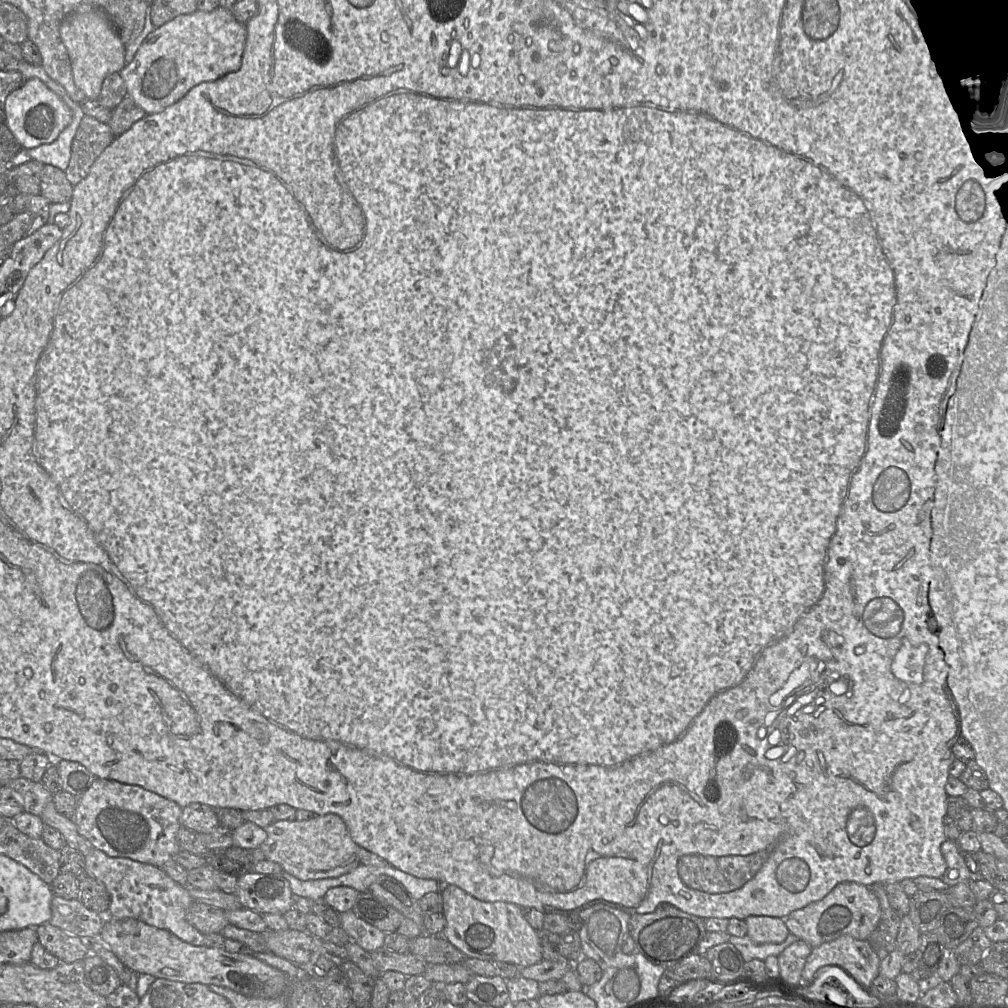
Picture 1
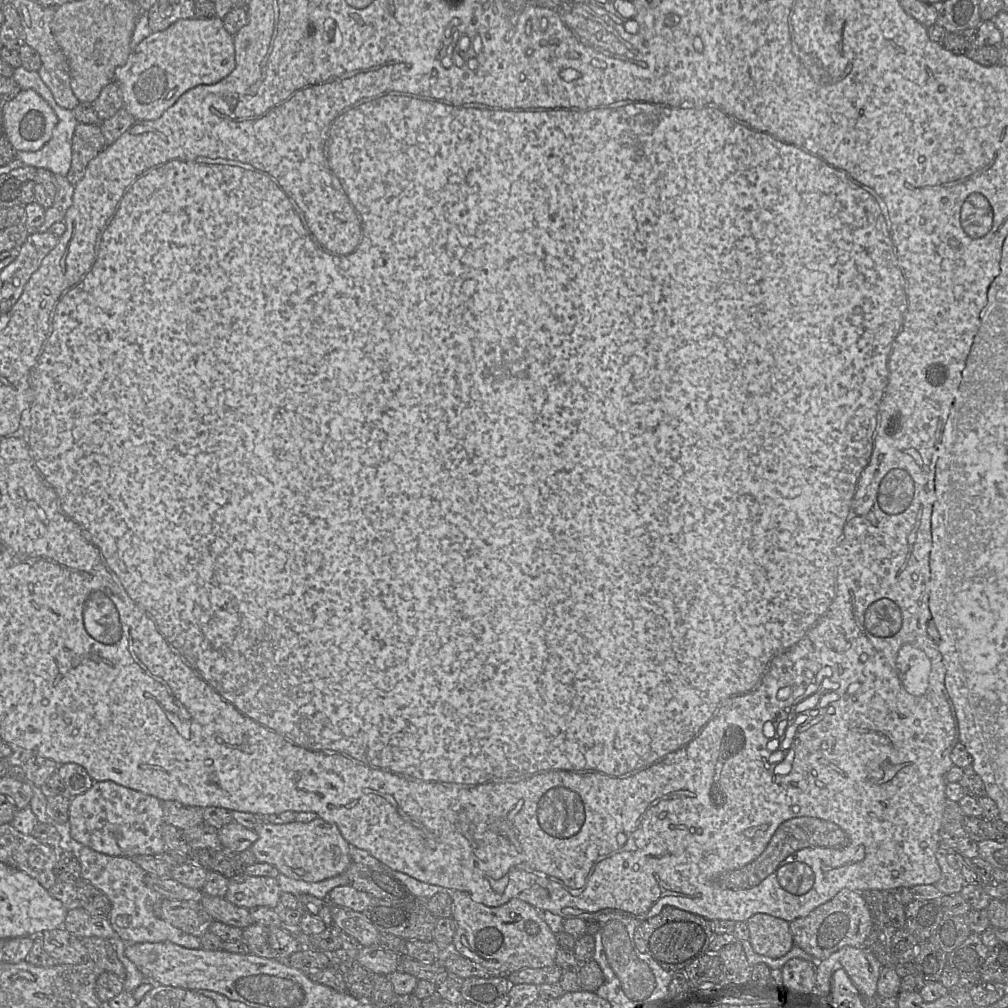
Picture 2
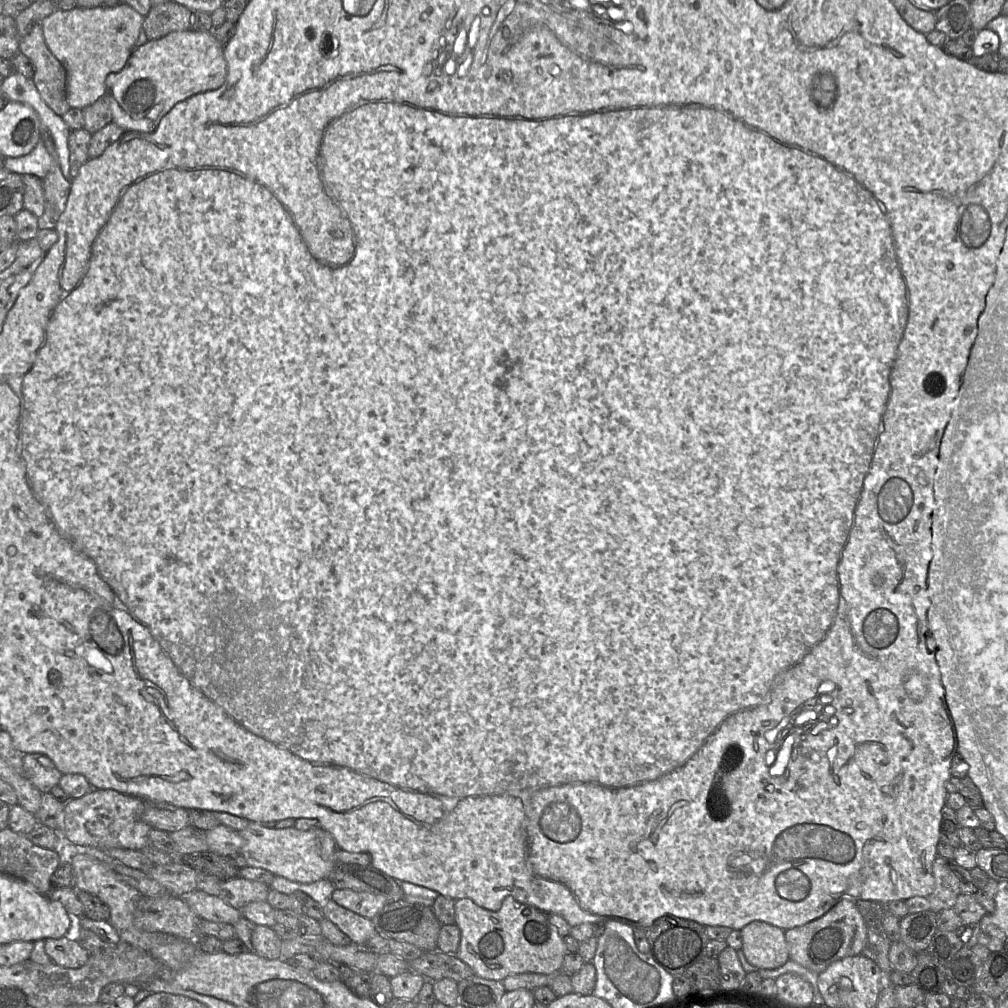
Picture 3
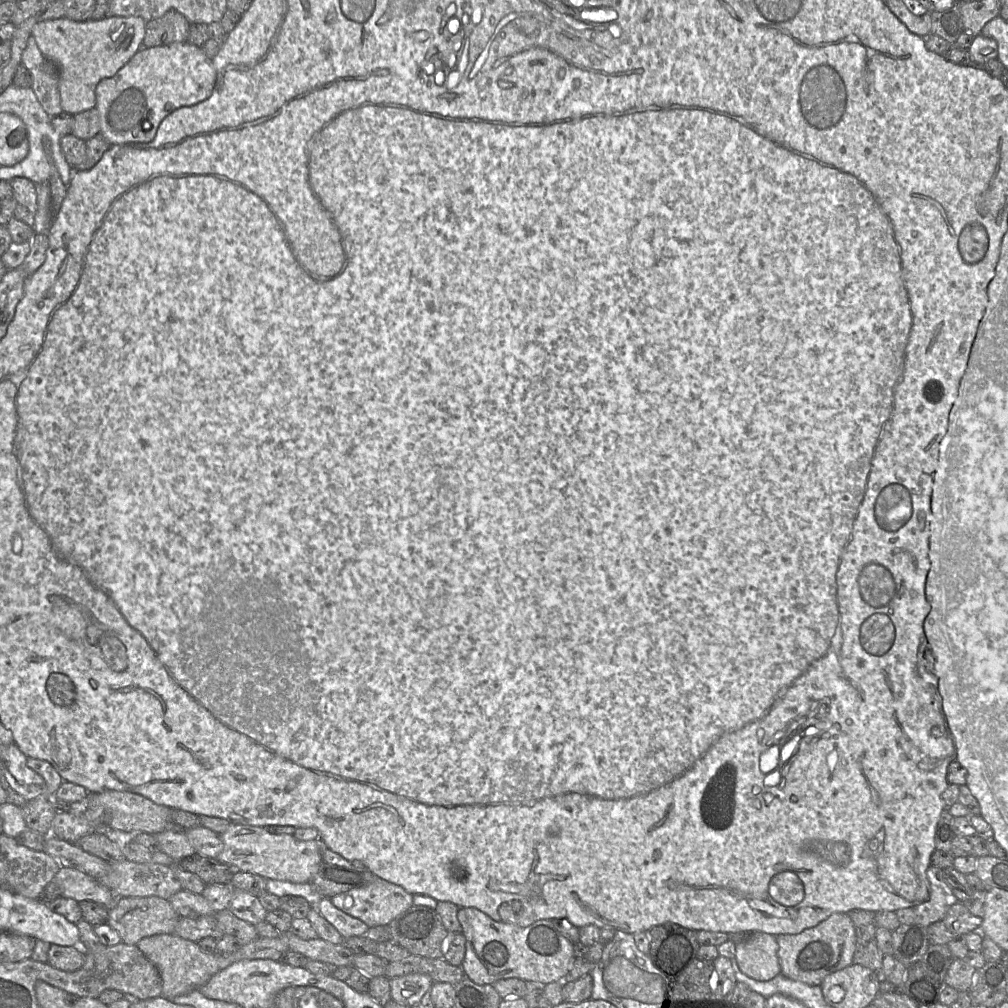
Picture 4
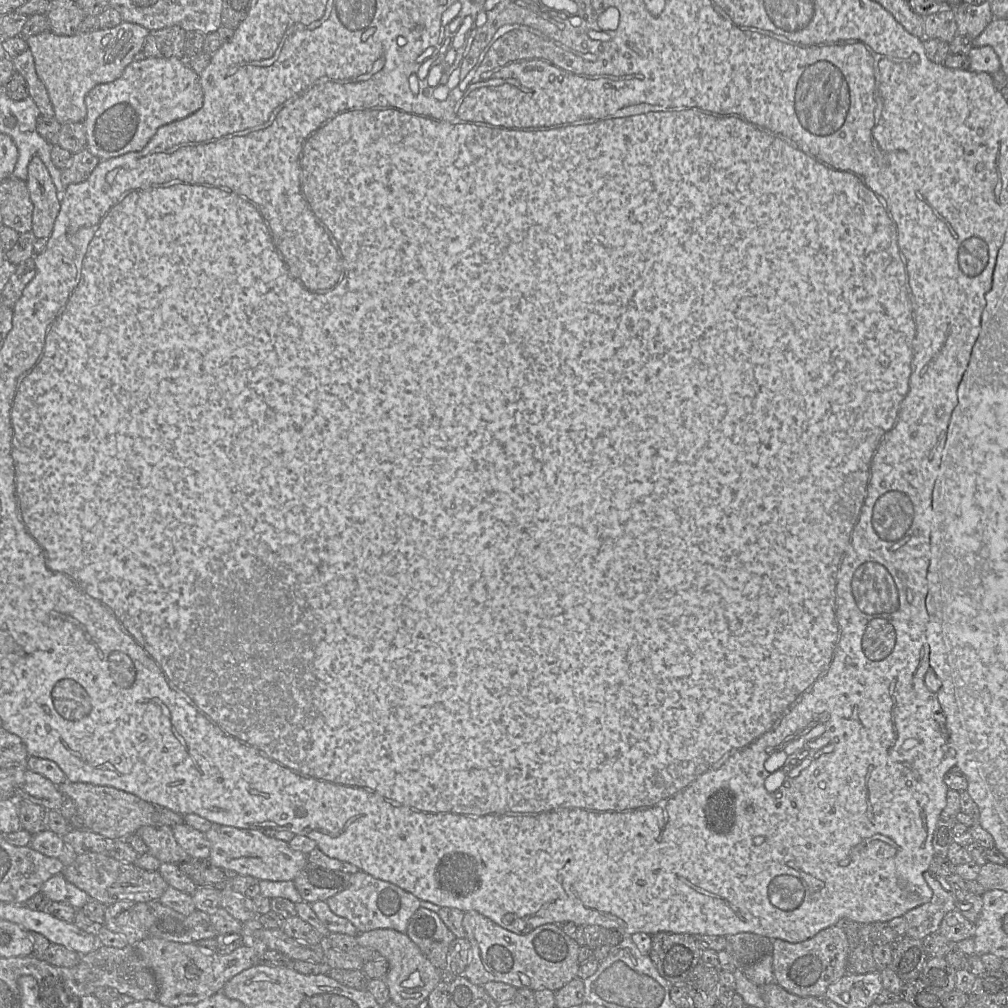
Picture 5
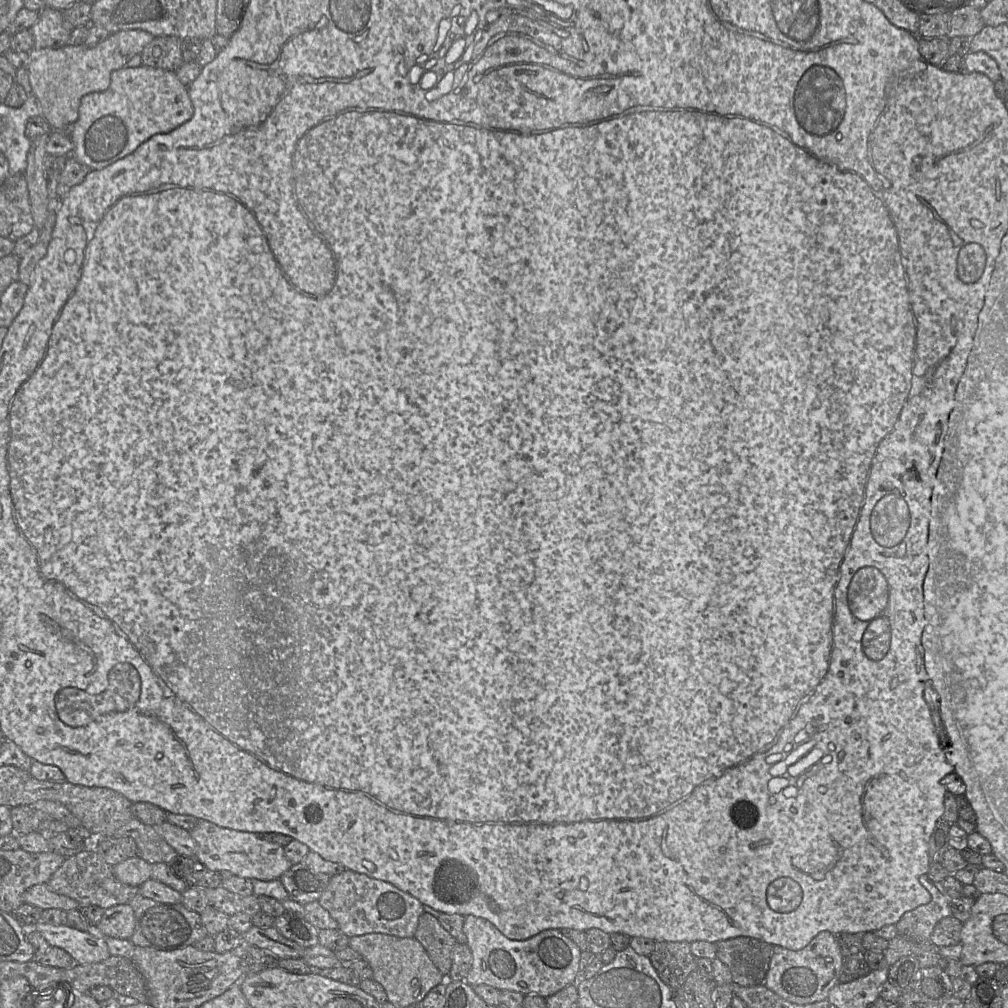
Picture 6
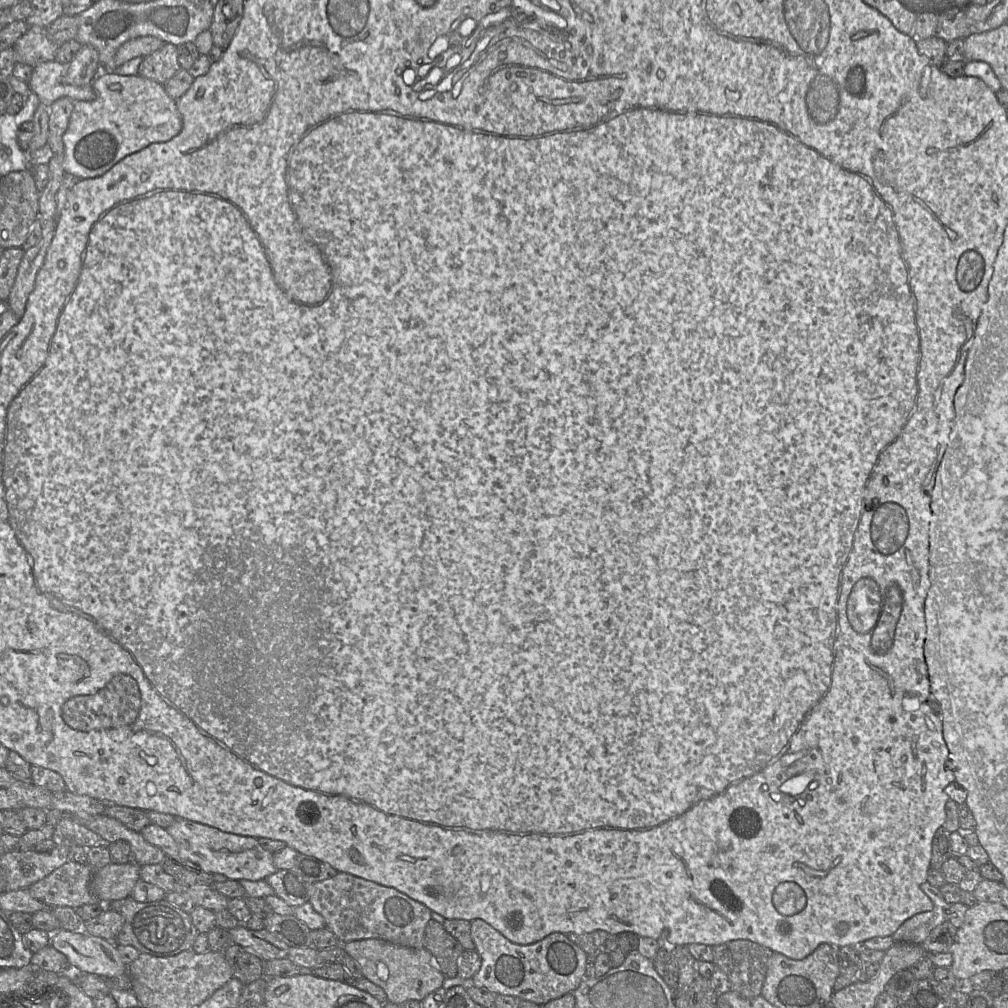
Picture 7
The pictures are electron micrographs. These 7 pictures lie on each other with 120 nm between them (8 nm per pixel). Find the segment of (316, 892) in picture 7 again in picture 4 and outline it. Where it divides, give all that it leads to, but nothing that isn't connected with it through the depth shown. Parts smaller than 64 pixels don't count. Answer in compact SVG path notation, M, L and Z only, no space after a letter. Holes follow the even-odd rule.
M381 878L370 885L354 888L330 898L332 904L346 914L361 920L369 928L386 926L413 905L413 897L402 887Z

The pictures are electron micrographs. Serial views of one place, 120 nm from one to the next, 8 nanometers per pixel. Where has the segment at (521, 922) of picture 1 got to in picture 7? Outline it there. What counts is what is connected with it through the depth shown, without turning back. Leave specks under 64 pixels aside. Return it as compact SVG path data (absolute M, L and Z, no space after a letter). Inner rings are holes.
M474 919L470 922L471 938L476 946L476 951L481 957L481 967L468 984L486 988L497 994L517 996L522 1000L544 1005L567 993L573 993L586 977L587 953L563 933L554 932L535 943L520 945L508 940L482 919Z

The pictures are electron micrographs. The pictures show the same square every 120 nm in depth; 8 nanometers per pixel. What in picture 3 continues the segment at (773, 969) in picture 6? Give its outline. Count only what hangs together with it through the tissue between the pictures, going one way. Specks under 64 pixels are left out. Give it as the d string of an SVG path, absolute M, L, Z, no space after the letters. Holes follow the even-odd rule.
M841 899L821 917L785 931L789 958L817 974L837 960L861 954L866 937L864 919L852 899Z

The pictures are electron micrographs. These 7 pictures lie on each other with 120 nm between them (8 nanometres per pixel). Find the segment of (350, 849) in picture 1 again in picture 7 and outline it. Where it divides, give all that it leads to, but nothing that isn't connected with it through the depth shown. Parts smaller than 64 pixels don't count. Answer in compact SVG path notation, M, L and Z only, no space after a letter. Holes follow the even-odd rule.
M175 818L166 830L178 845L179 859L196 864L208 874L222 874L229 880L260 881L277 871L273 853L263 849L254 837L223 832L184 818Z

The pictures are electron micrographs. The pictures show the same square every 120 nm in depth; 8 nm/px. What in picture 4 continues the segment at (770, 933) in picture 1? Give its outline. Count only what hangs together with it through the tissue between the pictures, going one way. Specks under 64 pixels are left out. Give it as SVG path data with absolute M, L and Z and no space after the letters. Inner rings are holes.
M750 932L736 943L735 960L750 978L768 981L781 973L776 936L766 932Z

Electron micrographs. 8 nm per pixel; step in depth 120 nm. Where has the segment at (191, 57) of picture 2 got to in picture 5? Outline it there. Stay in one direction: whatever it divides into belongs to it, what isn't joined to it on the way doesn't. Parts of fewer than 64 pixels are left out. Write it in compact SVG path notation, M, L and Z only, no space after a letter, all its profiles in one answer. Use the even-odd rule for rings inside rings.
M146 57L140 61L132 61L115 81L92 88L85 96L85 104L87 112L83 124L86 148L101 161L142 150L160 127L198 111L203 105L203 90L200 75L189 67L185 58Z

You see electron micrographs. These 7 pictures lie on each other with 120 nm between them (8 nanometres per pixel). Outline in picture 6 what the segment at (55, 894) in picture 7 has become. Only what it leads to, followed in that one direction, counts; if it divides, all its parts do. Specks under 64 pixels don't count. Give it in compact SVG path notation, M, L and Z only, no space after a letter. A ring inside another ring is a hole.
M92 842L86 849L66 857L46 884L51 891L76 900L80 906L96 905L104 910L120 904L129 904L130 900L139 894L139 887L123 884L115 878L113 866L97 854Z

